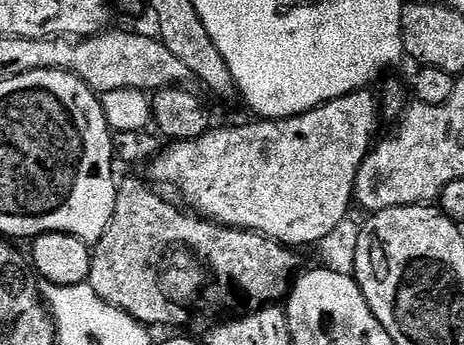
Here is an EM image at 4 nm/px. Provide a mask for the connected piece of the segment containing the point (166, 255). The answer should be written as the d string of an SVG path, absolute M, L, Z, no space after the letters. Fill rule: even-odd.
M127 178L118 183L111 223L99 241L94 243L89 285L93 292L97 292L97 296L101 296L101 300L121 308L144 326L154 328L189 325L191 309L198 302L211 302L218 294L227 298L231 289L240 290L255 308L279 304L288 297L293 286L292 251L282 242L266 238L264 234L257 234L253 230L234 230L231 226L221 226L186 209L178 210L173 203L166 202L158 194L158 189L144 182L139 178ZM207 273L219 281L219 290L213 283L207 282Z

